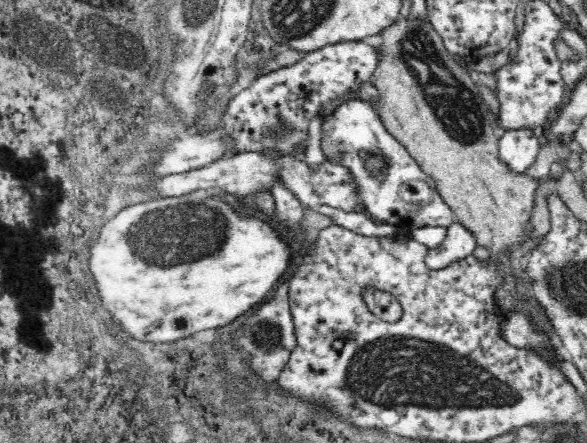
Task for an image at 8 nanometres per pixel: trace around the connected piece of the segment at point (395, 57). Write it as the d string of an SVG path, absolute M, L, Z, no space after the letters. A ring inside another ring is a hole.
M405 18L403 22L395 22L395 24L389 26L387 30L383 30L381 36L383 36L383 40L385 40L385 44L383 44L381 48L377 48L377 52L381 52L381 58L383 58L383 60L381 60L377 72L375 72L375 76L373 76L371 80L373 80L373 84L377 86L377 90L381 92L379 116L381 116L383 124L387 126L389 134L391 134L395 140L399 140L399 142L407 148L407 152L409 152L411 158L421 166L421 170L423 170L427 176L433 178L433 182L435 182L435 186L437 186L437 190L439 190L443 202L445 202L447 208L455 214L457 222L459 222L469 234L473 234L477 246L487 248L489 254L491 254L491 258L493 258L497 264L499 264L499 258L501 258L501 256L511 258L511 254L515 254L517 250L521 250L521 246L529 240L529 230L531 230L529 220L531 220L531 216L533 216L533 212L535 212L535 206L537 206L537 202L535 202L535 200L537 200L537 188L539 188L541 184L545 184L545 182L557 182L557 176L551 176L551 174L549 174L549 176L545 176L545 178L531 178L531 176L527 176L525 172L515 172L513 168L509 168L509 164L505 164L505 162L501 160L501 154L499 154L499 138L501 138L501 136L499 136L499 132L495 130L495 120L493 120L493 116L491 116L487 104L483 102L483 94L481 94L481 90L479 90L479 86L477 86L475 74L473 74L471 70L459 68L459 66L451 60L451 54L449 54L449 50L445 48L443 38L433 30L433 24L431 24L429 20Z

